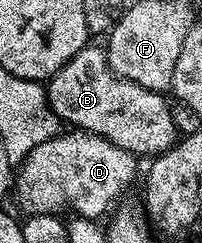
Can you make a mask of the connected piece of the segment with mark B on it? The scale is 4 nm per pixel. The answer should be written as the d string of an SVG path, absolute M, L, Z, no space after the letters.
M87 45L84 49L80 49L80 53L76 53L76 57L68 61L68 65L64 65L64 69L60 69L48 80L46 98L54 114L63 124L70 123L66 125L104 137L112 141L112 145L120 145L120 149L131 151L135 157L162 155L174 146L179 138L171 104L169 102L166 104L167 96L156 91L146 91L132 81L118 78L118 74L110 70L105 50L101 46L94 46Z

